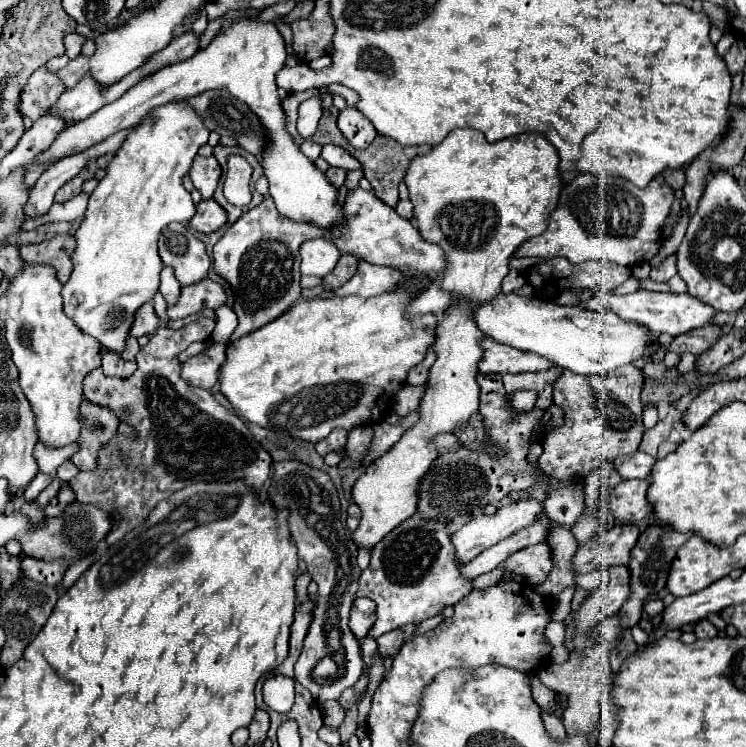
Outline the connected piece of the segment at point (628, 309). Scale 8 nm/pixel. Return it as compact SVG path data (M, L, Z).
M636 291L632 295L615 295L612 293L598 294L588 299L586 303L582 303L582 307L592 311L598 311L599 307L610 309L616 315L620 315L624 321L634 321L634 323L642 323L646 325L652 333L656 335L670 335L670 337L678 337L682 333L688 333L692 329L700 329L712 323L716 309L712 309L712 305L704 305L704 301L692 297L690 293L656 293L656 291Z

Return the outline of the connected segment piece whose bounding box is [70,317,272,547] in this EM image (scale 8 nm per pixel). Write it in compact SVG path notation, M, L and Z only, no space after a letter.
M198 319L182 329L170 329L160 327L148 341L146 347L140 347L140 353L136 355L138 369L134 375L120 379L120 377L106 377L102 369L92 371L84 381L84 395L88 401L104 407L112 407L112 411L118 415L120 421L134 425L138 429L136 441L116 441L110 443L108 449L104 449L102 459L98 461L98 467L94 471L82 471L78 473L70 487L76 493L76 499L86 505L96 505L104 509L106 513L112 513L112 531L106 537L108 547L112 547L116 541L122 541L126 533L130 533L134 527L142 525L148 513L152 509L168 499L174 491L180 491L190 483L190 479L202 479L206 483L212 481L244 481L250 489L254 489L254 495L260 495L260 489L264 481L270 477L268 463L272 463L270 453L260 445L260 441L254 441L252 433L248 431L246 423L232 411L230 405L220 403L210 391L206 389L194 389L188 387L180 379L180 363L176 355L184 351L188 345L196 341L206 341L212 335L214 321L212 319Z

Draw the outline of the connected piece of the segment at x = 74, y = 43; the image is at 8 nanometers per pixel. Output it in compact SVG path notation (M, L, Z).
M77 33L69 34L64 39L64 46L65 46L65 54L69 57L69 59L76 58L81 51L82 42L80 35L74 35Z

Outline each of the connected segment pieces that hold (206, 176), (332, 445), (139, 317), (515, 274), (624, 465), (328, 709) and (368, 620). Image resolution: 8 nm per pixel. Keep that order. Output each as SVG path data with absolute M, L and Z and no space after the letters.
M196 157L190 169L190 179L194 187L202 193L202 199L210 199L216 191L216 185L220 181L222 169L216 161L216 157Z
M336 429L336 431L332 431L324 441L320 441L318 445L316 445L316 451L318 451L318 455L326 455L326 453L332 453L332 451L338 451L340 455L342 455L342 459L346 457L346 437L348 437L348 433L344 431L344 429Z
M146 303L136 311L134 317L134 325L132 325L132 335L140 337L140 335L152 335L158 329L158 317L154 311L154 303Z
M510 271L506 277L504 277L504 281L501 284L501 291L505 294L509 294L514 292L514 289L520 289L522 285L524 285L524 273L520 273L520 271Z
M636 451L636 453L626 455L626 457L616 457L614 465L616 465L616 471L624 479L648 479L650 471L652 471L652 465L656 461L658 461L656 457L652 457L644 451Z
M326 701L322 705L322 711L324 711L324 723L330 727L338 727L344 719L344 709L340 707L338 701Z
M356 599L350 611L350 629L358 641L362 641L376 621L376 605L370 599Z

